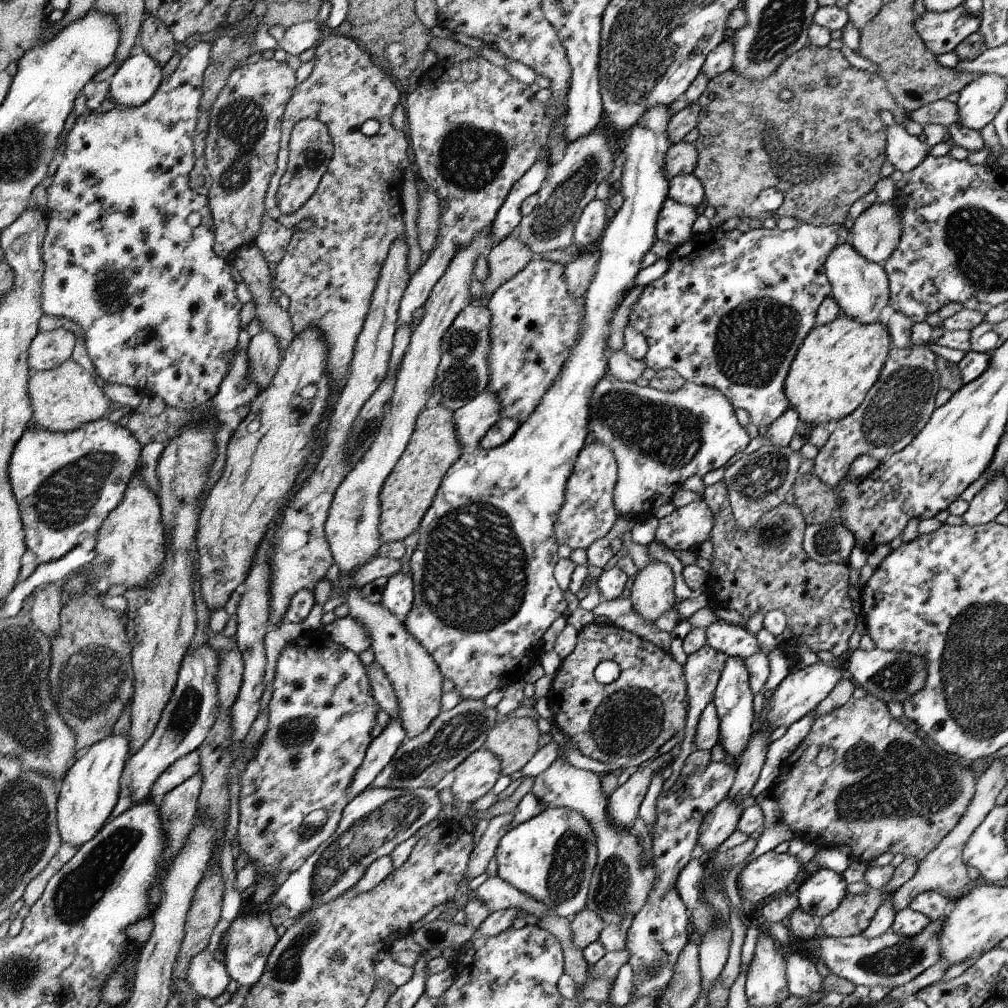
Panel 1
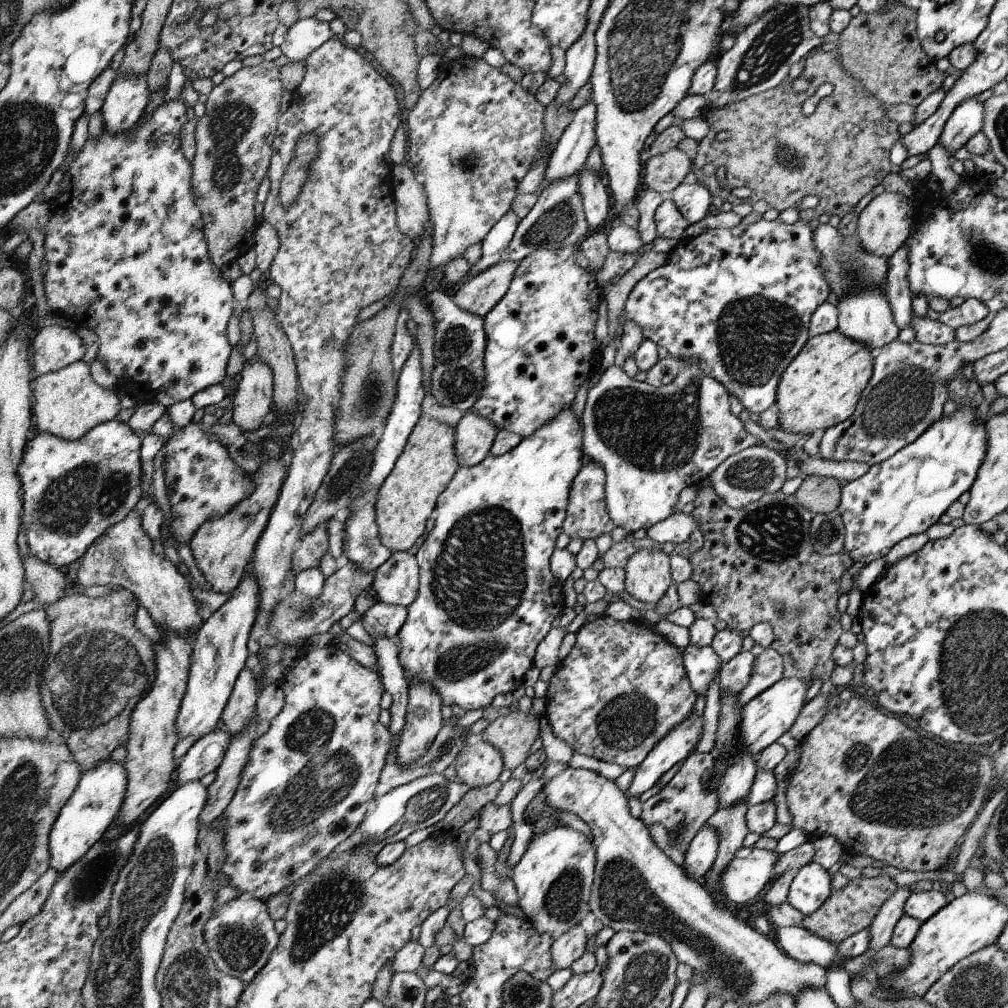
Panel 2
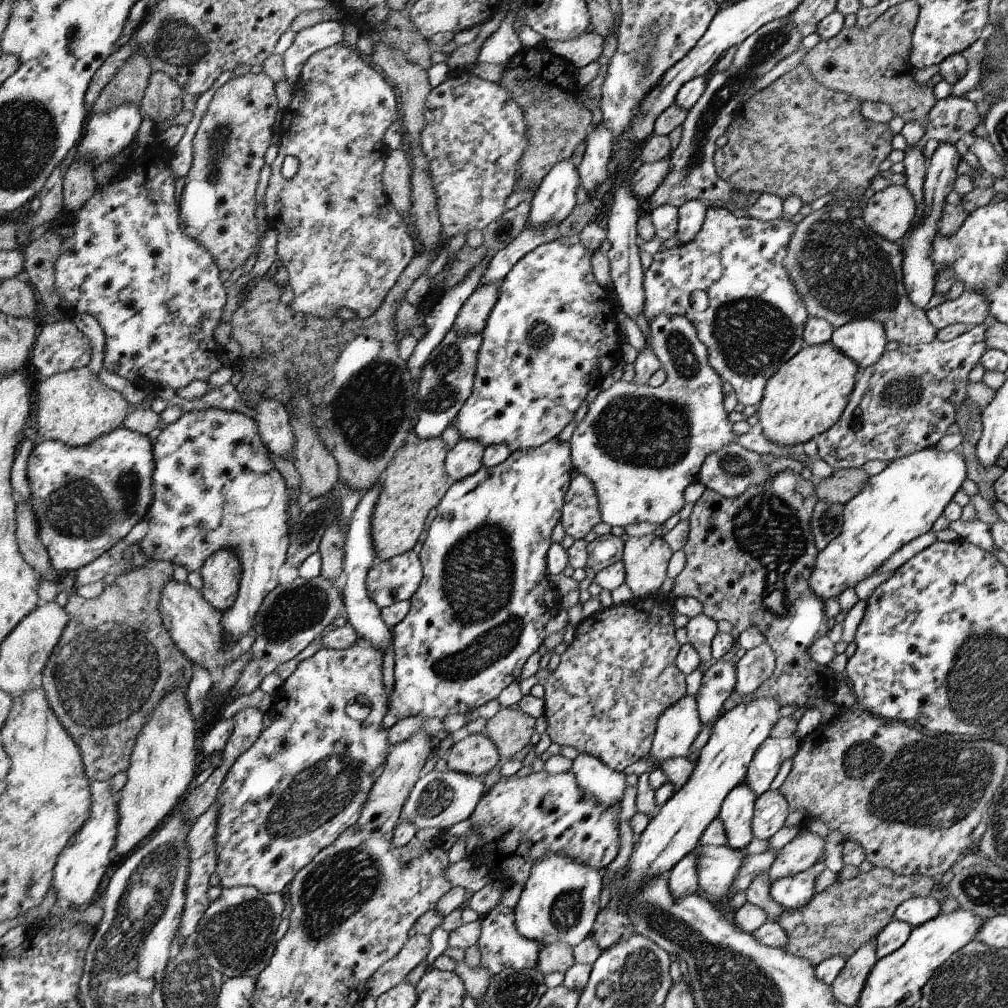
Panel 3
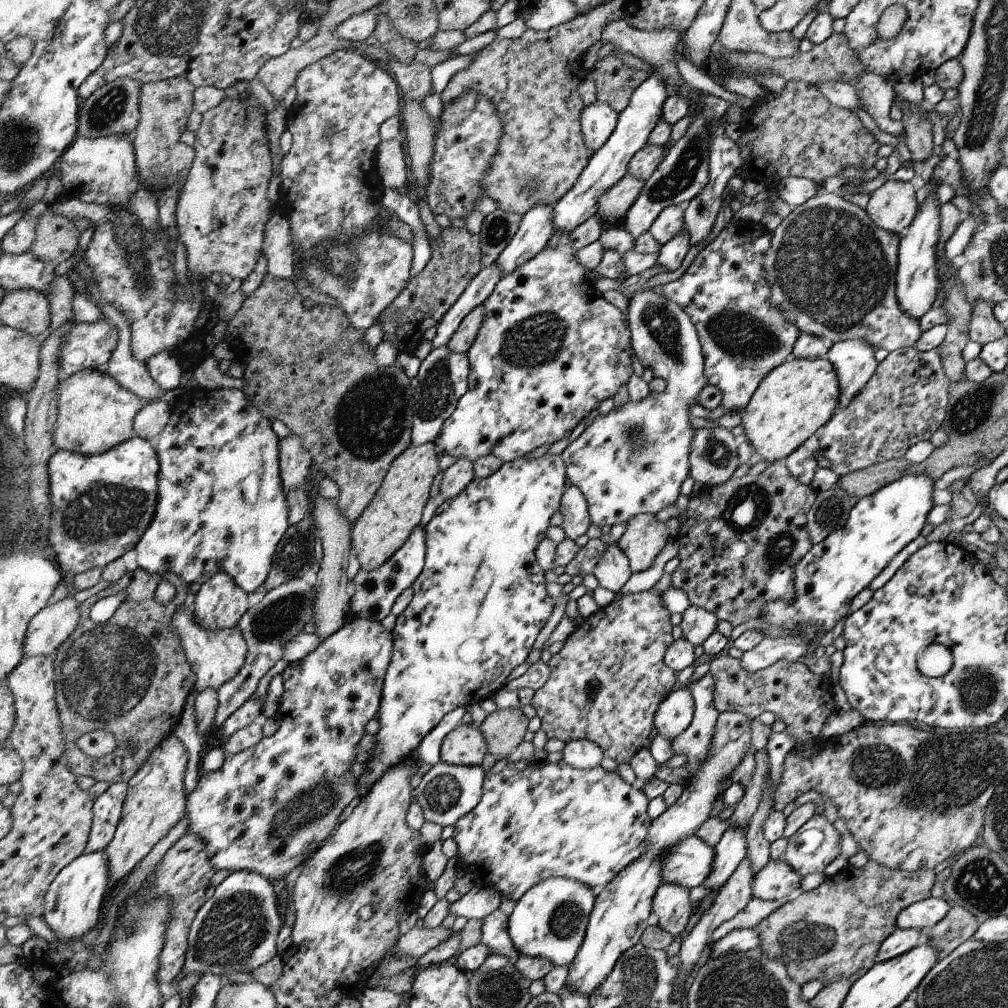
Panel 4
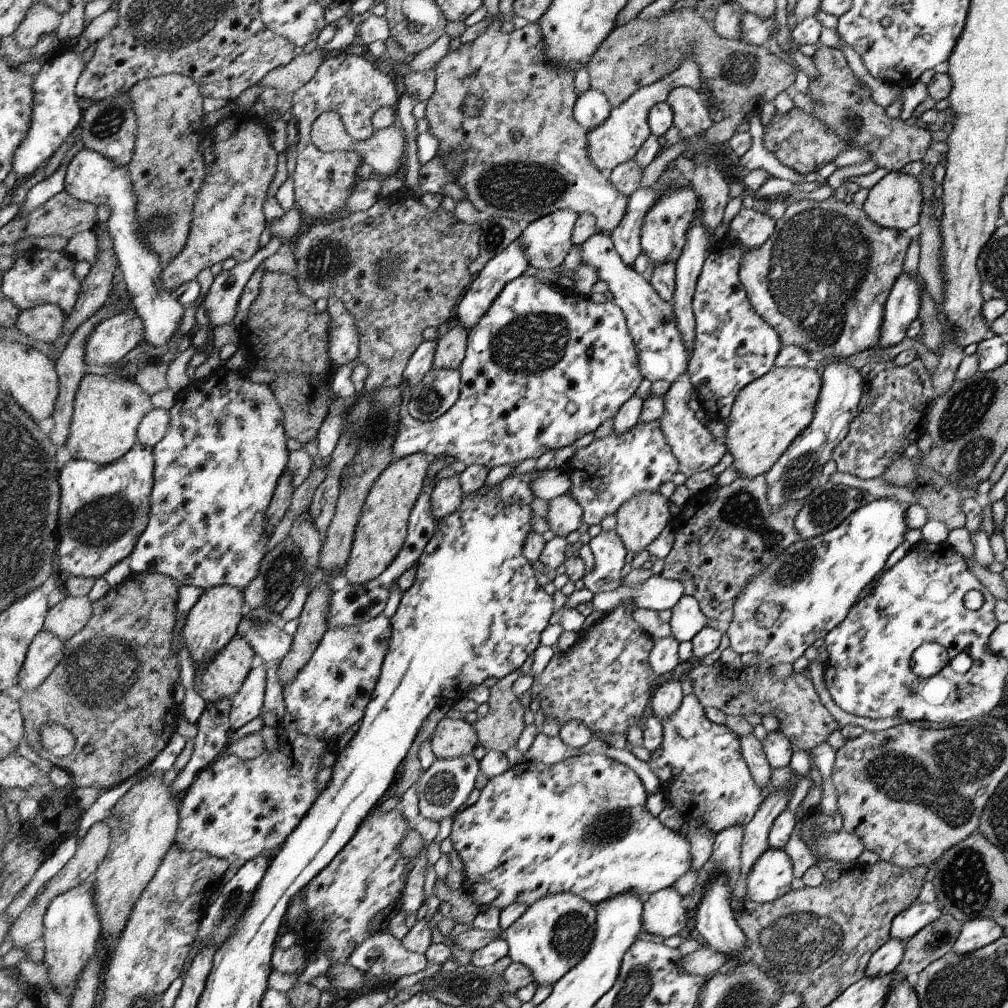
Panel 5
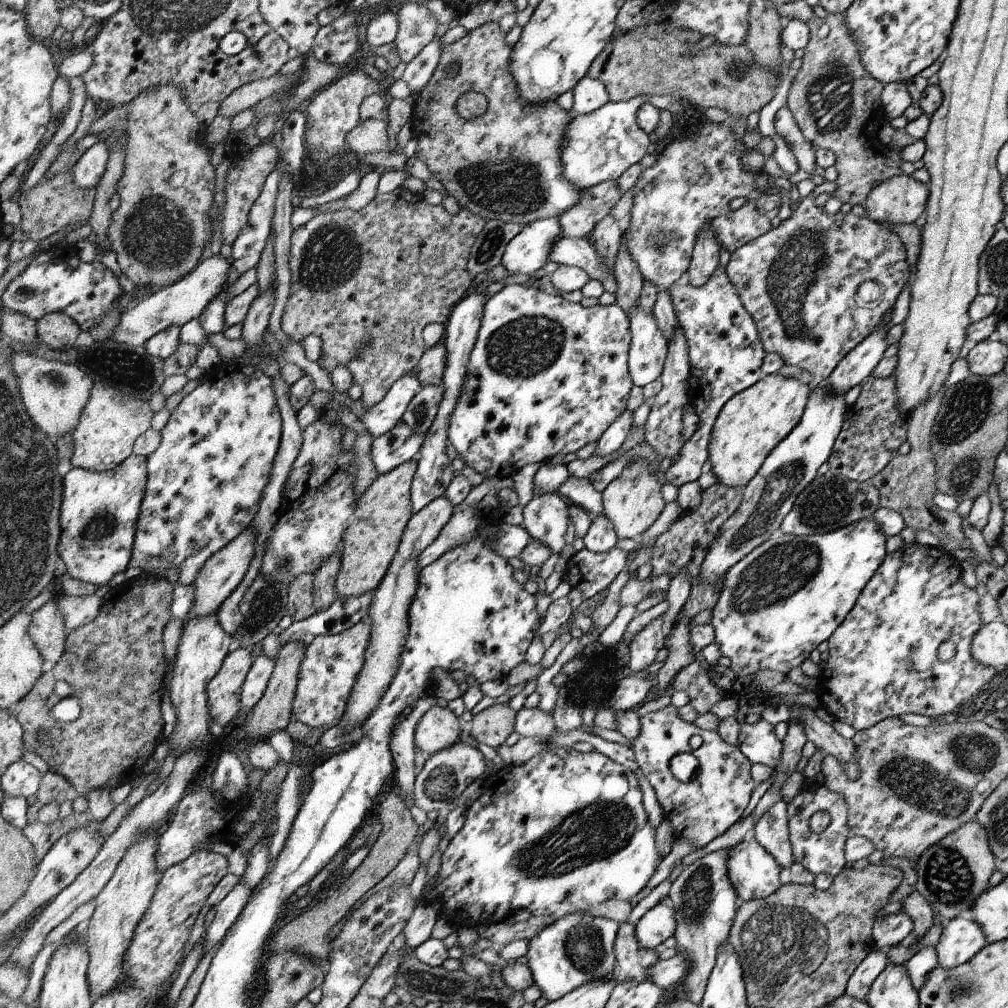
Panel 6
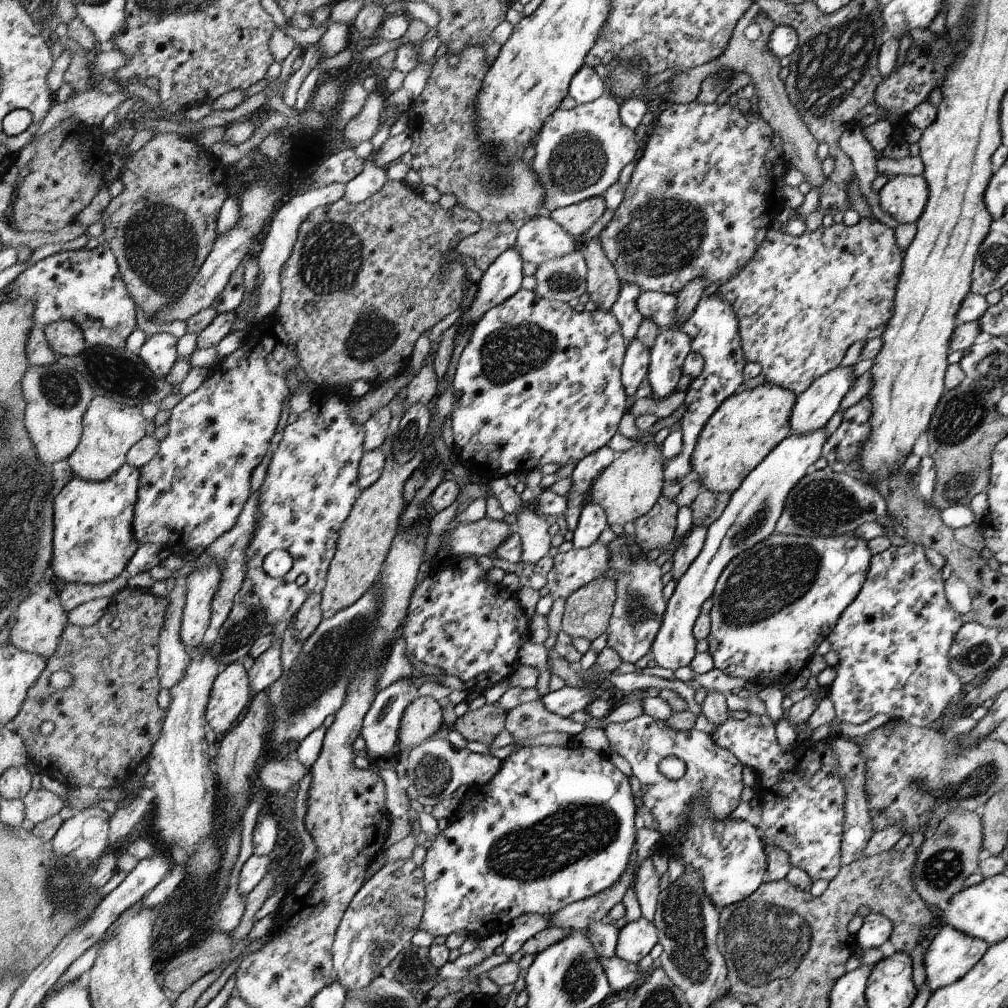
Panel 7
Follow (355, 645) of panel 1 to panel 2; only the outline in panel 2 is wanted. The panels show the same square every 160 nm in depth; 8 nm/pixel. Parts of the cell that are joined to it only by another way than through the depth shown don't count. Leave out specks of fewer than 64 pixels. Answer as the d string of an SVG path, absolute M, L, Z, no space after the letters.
M376 601L361 618L363 627L370 634L396 637L407 621L407 607Z

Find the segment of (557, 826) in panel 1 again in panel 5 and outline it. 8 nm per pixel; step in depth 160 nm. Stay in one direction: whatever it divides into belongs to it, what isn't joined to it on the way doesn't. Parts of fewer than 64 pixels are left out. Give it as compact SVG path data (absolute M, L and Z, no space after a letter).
M558 893L545 896L544 899L537 900L533 905L529 905L526 912L507 928L501 931L500 938L509 944L509 956L513 962L522 963L527 966L533 974L534 982L539 986L556 984L566 974L573 970L577 964L582 962L595 939L598 912L596 906L574 893Z

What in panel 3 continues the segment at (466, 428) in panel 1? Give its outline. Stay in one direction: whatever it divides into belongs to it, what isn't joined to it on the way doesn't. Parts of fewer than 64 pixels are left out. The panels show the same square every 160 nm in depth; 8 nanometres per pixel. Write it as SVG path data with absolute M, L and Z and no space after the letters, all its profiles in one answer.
M459 440L446 459L446 472L452 477L453 484L472 476L482 467L483 446L475 440Z

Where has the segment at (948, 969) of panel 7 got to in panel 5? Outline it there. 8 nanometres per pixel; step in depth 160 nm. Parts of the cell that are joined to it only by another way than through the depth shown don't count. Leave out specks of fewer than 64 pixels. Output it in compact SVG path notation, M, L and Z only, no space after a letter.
M992 919L966 921L958 936L952 952L963 955L974 952L982 946L993 943L1003 935L1003 928Z

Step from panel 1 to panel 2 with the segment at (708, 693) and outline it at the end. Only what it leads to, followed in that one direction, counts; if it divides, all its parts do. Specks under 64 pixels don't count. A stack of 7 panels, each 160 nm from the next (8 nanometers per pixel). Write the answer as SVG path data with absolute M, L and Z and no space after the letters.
M688 645L685 650L685 671L689 672L689 683L698 693L706 696L708 684L720 674L724 664L721 657L710 646Z

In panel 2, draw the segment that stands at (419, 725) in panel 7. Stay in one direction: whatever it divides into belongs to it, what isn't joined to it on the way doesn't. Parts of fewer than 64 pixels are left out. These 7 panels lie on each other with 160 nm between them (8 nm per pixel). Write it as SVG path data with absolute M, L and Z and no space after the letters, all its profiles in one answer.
M473 739L464 745L455 760L456 779L470 788L492 784L504 770L498 749L482 740Z

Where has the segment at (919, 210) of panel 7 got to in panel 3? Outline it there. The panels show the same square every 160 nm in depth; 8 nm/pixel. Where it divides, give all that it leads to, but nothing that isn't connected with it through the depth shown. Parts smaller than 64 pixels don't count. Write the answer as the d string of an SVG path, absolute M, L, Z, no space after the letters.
M890 185L875 192L864 205L863 218L886 240L902 240L918 212L915 196L907 185Z

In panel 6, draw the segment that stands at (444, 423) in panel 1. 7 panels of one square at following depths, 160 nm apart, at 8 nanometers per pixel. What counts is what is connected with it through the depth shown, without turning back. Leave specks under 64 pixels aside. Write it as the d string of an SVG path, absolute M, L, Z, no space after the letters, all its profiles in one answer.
M418 458L410 459L393 471L378 475L361 494L357 508L341 540L340 570L335 580L337 598L359 597L376 590L397 554L404 530L414 513L412 482L417 472Z

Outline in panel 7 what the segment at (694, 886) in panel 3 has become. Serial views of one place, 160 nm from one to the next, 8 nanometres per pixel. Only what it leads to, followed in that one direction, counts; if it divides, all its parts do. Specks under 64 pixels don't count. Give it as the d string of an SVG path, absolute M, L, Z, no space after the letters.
M638 918L620 929L616 957L638 963L658 944L658 928L654 922Z

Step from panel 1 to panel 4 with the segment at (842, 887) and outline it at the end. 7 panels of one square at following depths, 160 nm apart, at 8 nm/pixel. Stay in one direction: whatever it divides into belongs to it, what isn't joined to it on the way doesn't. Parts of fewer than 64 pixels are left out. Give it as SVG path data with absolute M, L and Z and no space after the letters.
M770 859L753 875L753 896L762 900L778 900L801 885L801 875L784 859Z

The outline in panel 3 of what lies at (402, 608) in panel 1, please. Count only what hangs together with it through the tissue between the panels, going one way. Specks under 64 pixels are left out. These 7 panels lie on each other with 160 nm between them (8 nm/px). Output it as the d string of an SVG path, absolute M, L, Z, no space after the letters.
M412 549L374 565L367 574L367 593L382 610L394 603L409 601L423 578L420 554Z

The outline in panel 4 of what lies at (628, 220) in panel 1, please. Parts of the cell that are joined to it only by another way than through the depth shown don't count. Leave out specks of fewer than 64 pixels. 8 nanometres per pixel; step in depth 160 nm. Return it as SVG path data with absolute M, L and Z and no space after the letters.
M543 455L538 459L526 460L522 457L518 460L503 463L503 465L489 477L485 479L473 479L459 495L452 500L439 501L439 507L436 509L432 519L425 526L428 551L425 555L424 570L418 575L413 587L413 597L406 610L396 617L395 627L391 631L394 636L393 663L390 664L385 674L384 690L381 692L380 710L377 712L377 720L379 730L376 732L376 743L369 752L369 759L365 762L366 771L363 779L357 784L362 790L362 798L368 793L378 780L383 778L386 771L394 764L400 764L402 760L414 757L417 746L422 739L448 714L456 707L463 706L468 708L472 704L478 704L489 696L503 688L508 682L507 678L510 672L528 658L528 654L532 652L532 644L536 642L538 632L542 630L542 626L548 622L552 610L554 610L554 600L546 593L545 572L537 563L536 550L538 543L546 538L546 530L550 526L550 518L559 510L561 506L561 498L564 492L564 484L566 484L565 462L562 462L560 455Z

